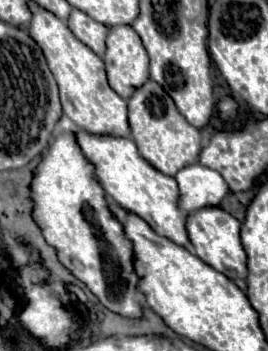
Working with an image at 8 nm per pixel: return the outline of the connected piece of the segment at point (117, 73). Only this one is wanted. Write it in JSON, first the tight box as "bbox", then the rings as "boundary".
{"bbox":[104,26,148,100],"boundary":[[[112,26],[108,30],[104,64],[112,90],[124,100],[148,80],[148,54],[132,26]]]}

